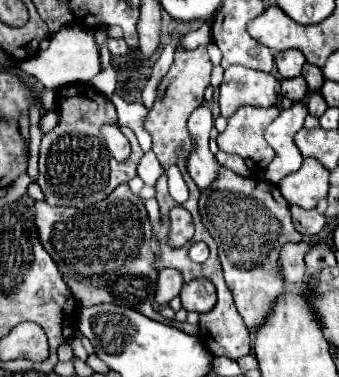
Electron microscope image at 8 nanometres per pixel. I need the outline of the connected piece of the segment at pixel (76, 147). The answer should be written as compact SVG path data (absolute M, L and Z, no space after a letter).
M72 84L58 90L58 102L58 124L54 130L42 134L36 184L50 206L72 206L82 210L104 200L116 186L126 184L136 176L136 162L142 158L142 148L138 146L134 132L120 126L122 134L130 140L132 152L126 162L116 162L110 156L106 168L106 148L100 128L104 124L118 124L114 104L90 84Z

